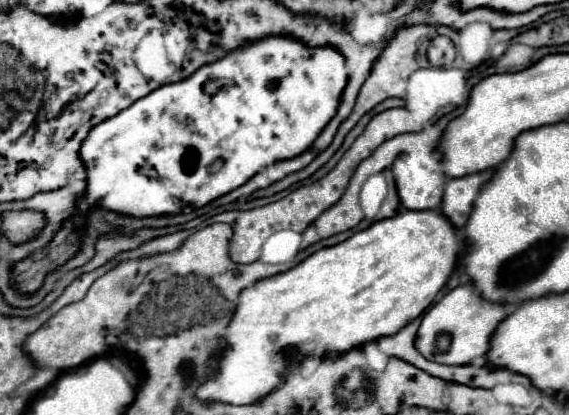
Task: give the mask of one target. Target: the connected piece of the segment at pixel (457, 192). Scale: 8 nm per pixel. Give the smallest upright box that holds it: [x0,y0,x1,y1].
[442,169,494,229]

